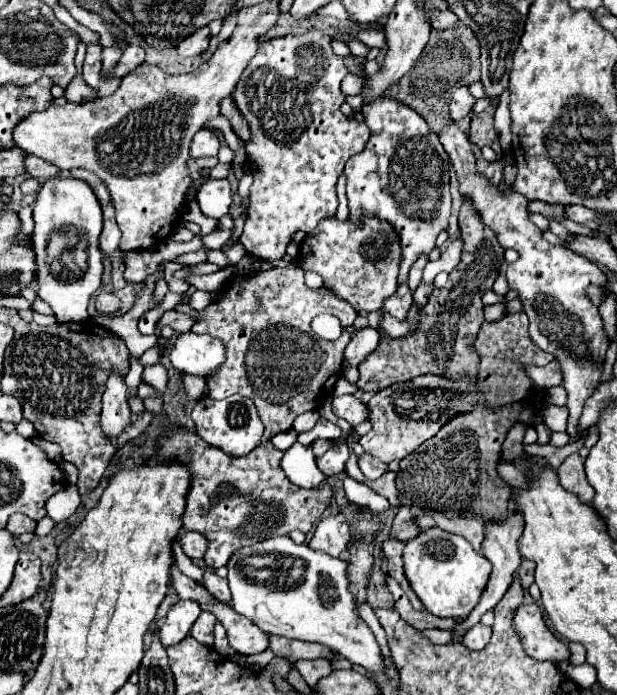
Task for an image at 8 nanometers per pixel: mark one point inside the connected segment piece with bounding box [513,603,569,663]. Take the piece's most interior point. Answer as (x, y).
(538, 642)

